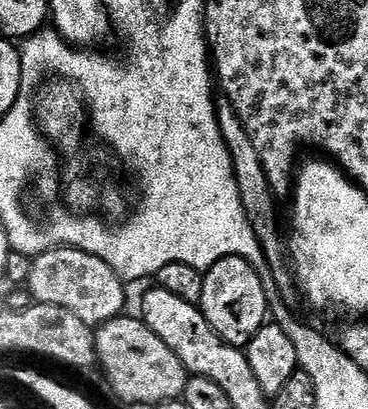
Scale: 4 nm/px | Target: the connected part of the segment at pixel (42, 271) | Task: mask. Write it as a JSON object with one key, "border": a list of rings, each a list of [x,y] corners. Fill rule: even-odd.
{"border":[[[53,247],[33,256],[30,265],[31,271],[28,273],[25,286],[32,293],[35,304],[43,303],[64,309],[68,313],[80,317],[80,321],[84,321],[91,329],[97,329],[103,323],[110,319],[117,319],[125,312],[122,310],[126,307],[127,284],[114,272],[112,265],[100,261],[100,257],[96,257],[92,253],[84,253],[75,247]]]}

